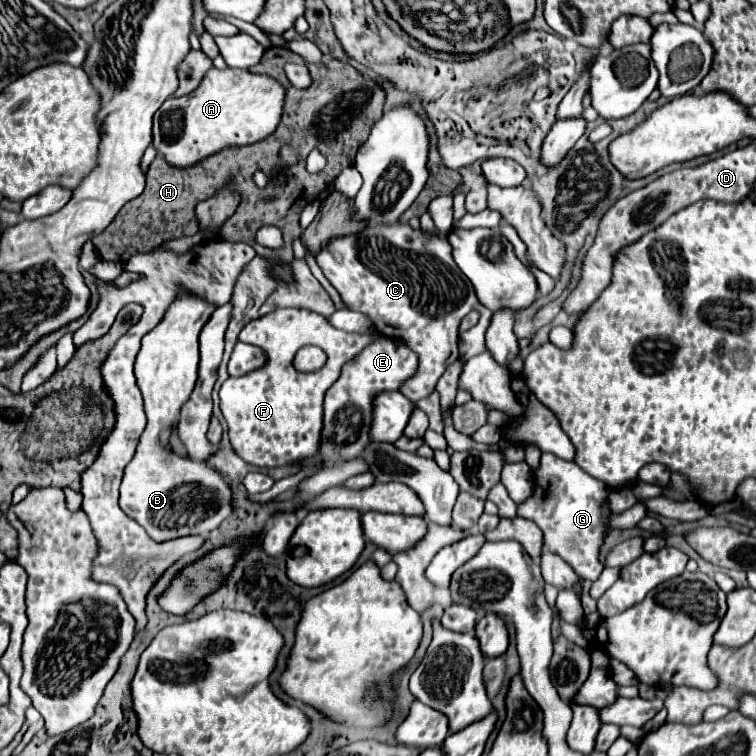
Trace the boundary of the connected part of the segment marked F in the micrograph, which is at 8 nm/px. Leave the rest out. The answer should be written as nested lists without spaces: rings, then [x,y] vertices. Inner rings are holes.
[[[277,308],[265,316],[251,320],[247,326],[243,326],[238,339],[247,342],[247,344],[261,346],[267,352],[269,360],[263,368],[259,368],[251,374],[245,374],[241,378],[227,378],[219,390],[221,412],[223,412],[227,426],[229,426],[229,440],[231,440],[233,450],[245,462],[259,466],[259,468],[277,468],[277,466],[285,466],[291,462],[309,462],[311,458],[315,460],[315,456],[319,454],[319,446],[321,446],[325,392],[339,378],[341,366],[345,362],[349,362],[353,356],[357,356],[359,350],[363,350],[373,340],[373,334],[351,334],[351,332],[337,330],[327,322],[327,318],[323,318],[321,314],[309,312],[305,308]],[[305,344],[315,344],[325,350],[327,362],[321,370],[299,372],[293,366],[293,358],[295,358],[297,350]]]

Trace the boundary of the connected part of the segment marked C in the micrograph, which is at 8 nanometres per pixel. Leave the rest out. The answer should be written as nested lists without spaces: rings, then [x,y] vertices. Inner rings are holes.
[[[397,222],[395,226],[373,226],[373,228],[365,228],[359,234],[337,238],[319,252],[317,262],[323,274],[327,276],[327,280],[333,282],[333,288],[339,292],[343,304],[349,310],[369,316],[377,332],[381,332],[387,338],[405,342],[419,356],[419,366],[415,374],[407,378],[399,388],[399,392],[413,402],[429,396],[435,390],[435,382],[439,380],[439,374],[443,374],[443,370],[459,358],[459,350],[457,350],[459,322],[473,310],[481,314],[481,320],[491,318],[491,310],[487,310],[479,302],[471,282],[467,282],[467,278],[463,280],[463,272],[455,266],[447,238],[429,236],[423,234],[421,230],[411,230],[409,224]]]

